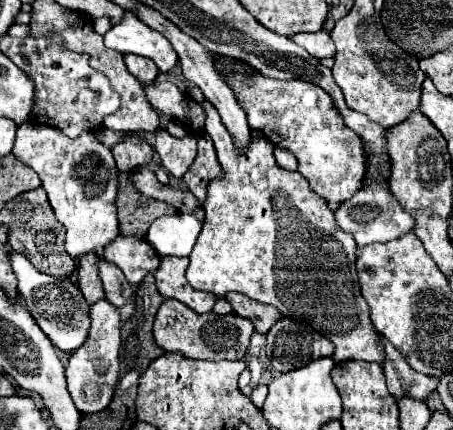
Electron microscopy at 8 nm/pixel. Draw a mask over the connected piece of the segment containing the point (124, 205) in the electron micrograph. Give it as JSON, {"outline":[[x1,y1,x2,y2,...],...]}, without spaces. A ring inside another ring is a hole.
{"outline":[[119,173,119,189,117,189,117,215,119,215,119,229,121,235,135,235,143,237,151,223,161,215,175,215,177,209,169,203,155,201,143,197,131,185,127,173]]}

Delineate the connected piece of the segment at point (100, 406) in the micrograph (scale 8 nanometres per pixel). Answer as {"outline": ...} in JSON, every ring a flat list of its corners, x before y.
{"outline":[[99,301,91,305,91,327,85,343,71,355,67,365,67,391,81,413,103,411,113,395,113,387,119,381,119,347,121,347,121,319,119,311,107,303]]}

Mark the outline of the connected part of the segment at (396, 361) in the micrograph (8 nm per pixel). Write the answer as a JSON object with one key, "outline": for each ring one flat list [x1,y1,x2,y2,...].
{"outline":[[379,335,379,341,383,343,383,349,385,349,383,371,385,371,387,387,391,395,395,399,399,399,401,395,409,395,415,399,427,399,427,395,437,387,435,379,411,369,407,361,403,359,403,355,391,343,387,343,387,339,383,339,381,335]]}

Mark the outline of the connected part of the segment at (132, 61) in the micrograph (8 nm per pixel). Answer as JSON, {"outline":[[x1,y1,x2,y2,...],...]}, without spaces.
{"outline":[[133,53,125,55,125,65,143,83,151,83,159,75,159,69,155,67,155,63,151,63,151,59,145,59,145,57,139,57]]}

